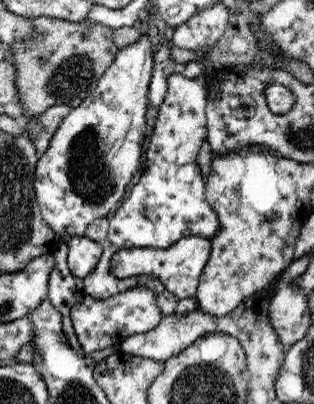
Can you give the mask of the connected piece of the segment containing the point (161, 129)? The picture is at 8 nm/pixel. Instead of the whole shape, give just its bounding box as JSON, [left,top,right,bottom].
[82,74,219,313]

